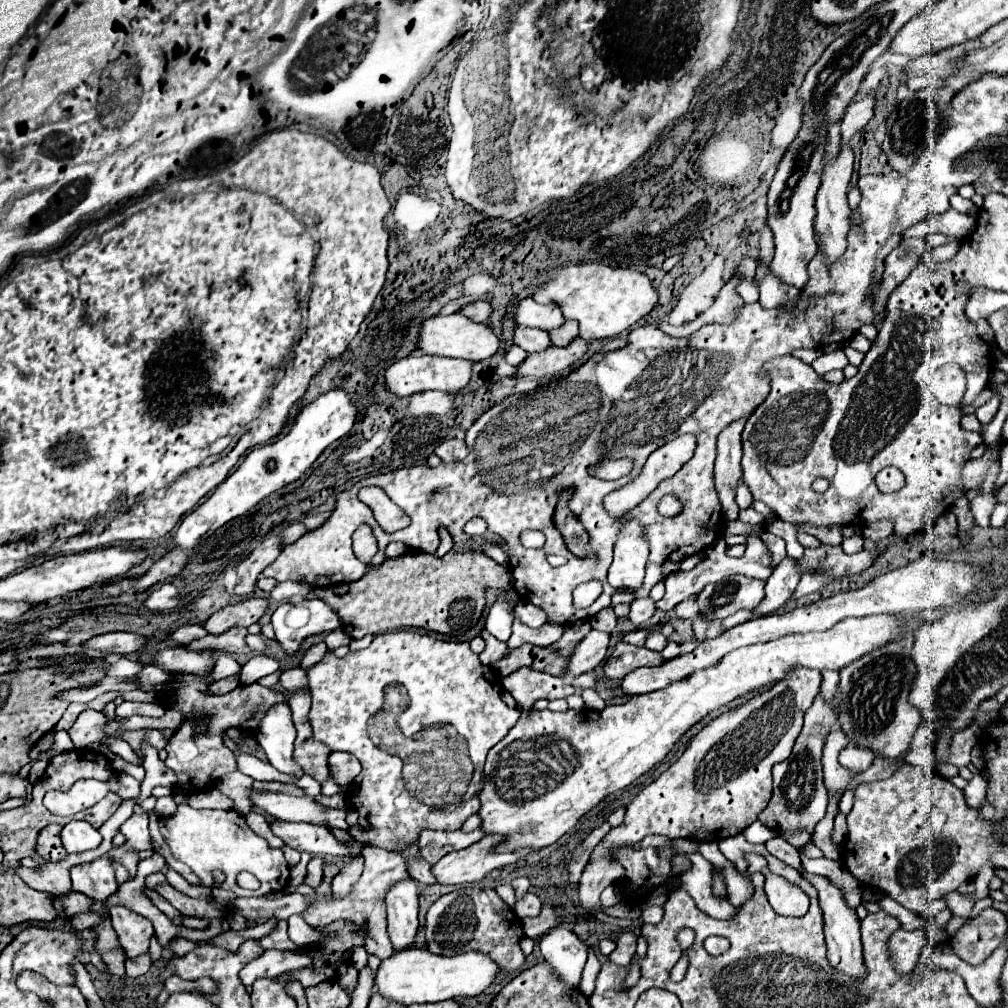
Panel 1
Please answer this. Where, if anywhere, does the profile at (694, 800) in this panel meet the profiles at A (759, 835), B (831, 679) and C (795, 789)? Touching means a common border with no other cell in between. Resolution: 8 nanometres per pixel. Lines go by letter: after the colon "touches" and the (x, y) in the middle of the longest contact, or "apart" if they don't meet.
A: touches (748, 825)
B: touches (821, 681)
C: touches (787, 756)

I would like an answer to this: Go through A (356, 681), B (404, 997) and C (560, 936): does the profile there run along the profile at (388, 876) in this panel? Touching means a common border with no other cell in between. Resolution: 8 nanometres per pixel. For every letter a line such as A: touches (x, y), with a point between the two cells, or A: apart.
A: touches (380, 848)
B: touches (388, 956)
C: apart

